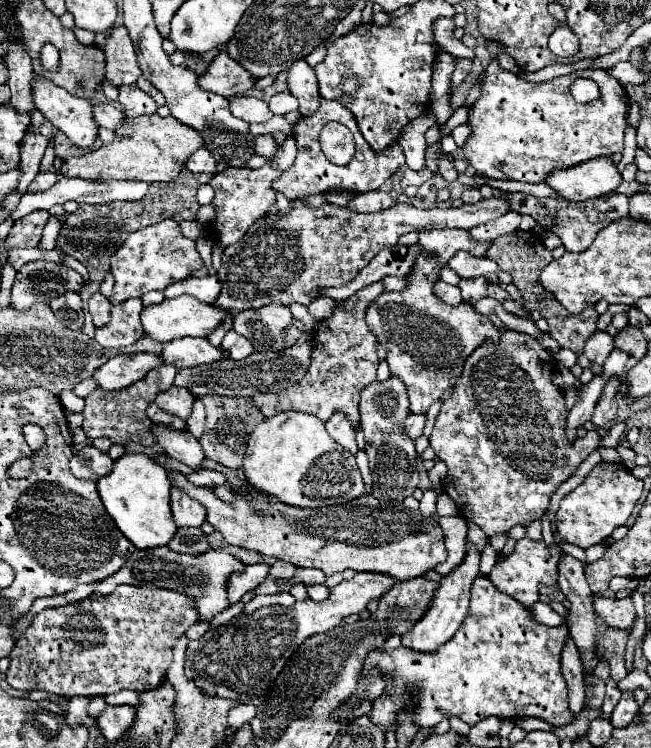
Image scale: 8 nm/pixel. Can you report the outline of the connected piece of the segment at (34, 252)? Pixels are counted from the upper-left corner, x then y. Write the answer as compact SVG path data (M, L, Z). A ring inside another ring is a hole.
M33 247L33 249L15 249L13 253L7 255L7 263L9 263L15 271L19 271L25 263L35 261L35 259L47 259L47 261L61 263L57 249L53 249L53 251L41 251L41 249L37 249L37 247Z

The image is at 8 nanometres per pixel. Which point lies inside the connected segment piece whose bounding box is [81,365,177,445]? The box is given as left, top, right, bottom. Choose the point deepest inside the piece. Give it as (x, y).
(121, 417)

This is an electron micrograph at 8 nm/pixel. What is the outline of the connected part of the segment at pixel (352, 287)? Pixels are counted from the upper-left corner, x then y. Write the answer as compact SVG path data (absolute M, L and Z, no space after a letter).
M393 245L389 249L383 249L381 253L377 253L373 257L373 261L357 275L357 279L345 287L339 287L339 291L331 291L327 293L327 297L335 299L335 301L343 301L343 299L349 299L353 293L357 293L359 289L375 283L375 281L381 281L385 275L395 275L395 277L405 277L407 271L411 271L411 265L415 263L417 255L419 255L421 247L419 245L413 245L409 249L409 255L407 255L407 249L401 247L401 245Z

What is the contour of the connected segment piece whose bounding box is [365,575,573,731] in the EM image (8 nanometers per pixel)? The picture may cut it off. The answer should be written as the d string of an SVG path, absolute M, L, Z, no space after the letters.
M477 577L471 589L471 609L457 629L455 637L441 645L437 653L417 653L405 647L395 649L393 653L387 651L373 651L365 661L365 671L379 667L381 673L391 673L397 689L393 697L383 695L375 701L371 719L379 723L385 731L397 727L397 715L403 709L403 693L407 689L417 693L417 711L415 719L421 727L435 727L441 719L459 717L469 725L479 723L485 717L499 717L499 719L519 719L519 717L537 717L543 719L555 727L563 727L571 723L569 713L569 701L567 701L567 683L561 675L561 651L567 641L567 625L559 627L547 627L533 619L531 611L523 607L513 597L497 591L497 587L487 577Z

